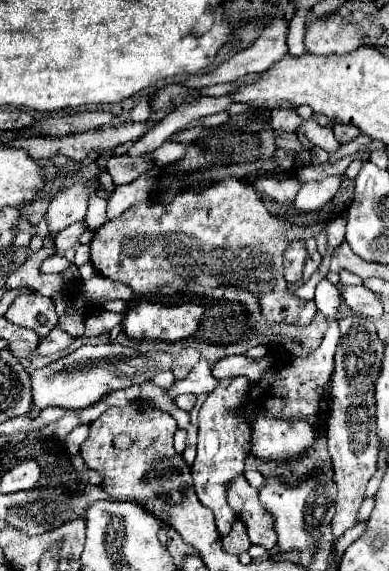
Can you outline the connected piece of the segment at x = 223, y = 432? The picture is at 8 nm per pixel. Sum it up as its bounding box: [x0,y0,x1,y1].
[192,375,252,535]

